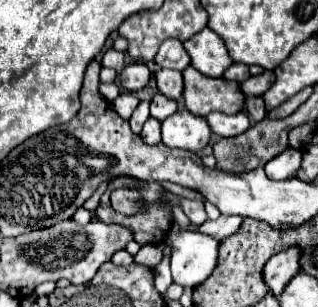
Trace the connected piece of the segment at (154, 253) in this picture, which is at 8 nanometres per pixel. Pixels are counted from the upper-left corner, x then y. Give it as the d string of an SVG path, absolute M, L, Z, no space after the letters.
M156 242L156 244L148 244L148 246L142 246L140 252L134 256L134 262L140 262L148 268L156 268L164 258L164 242Z

